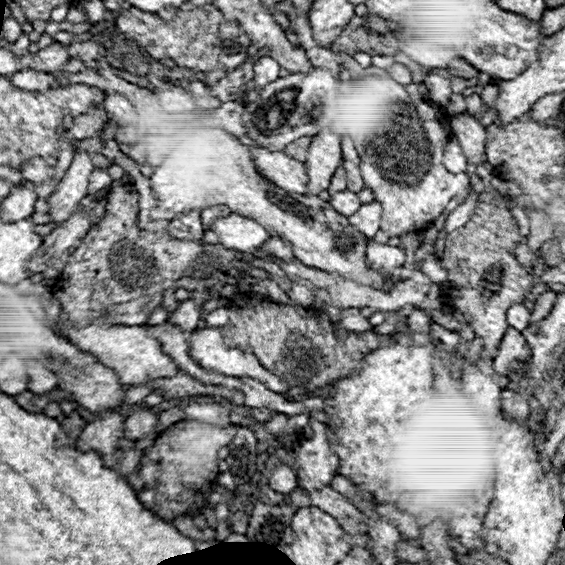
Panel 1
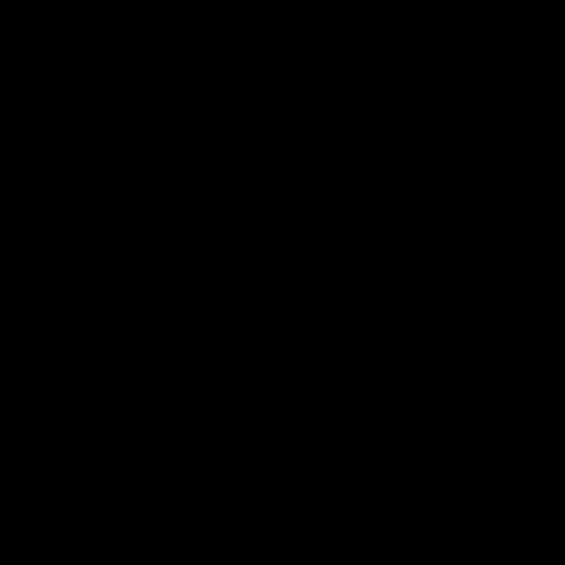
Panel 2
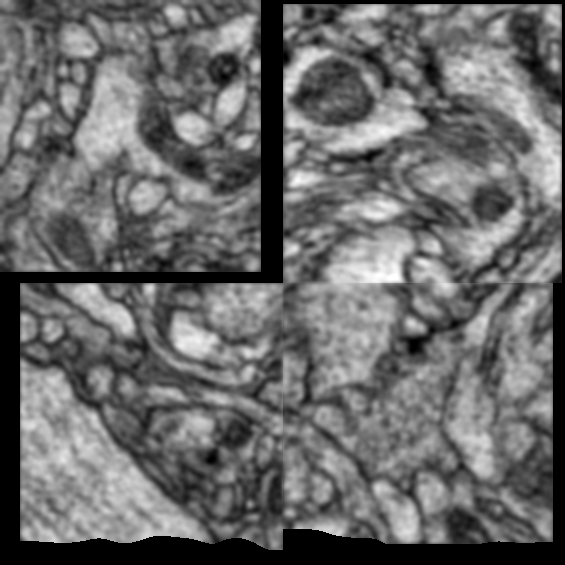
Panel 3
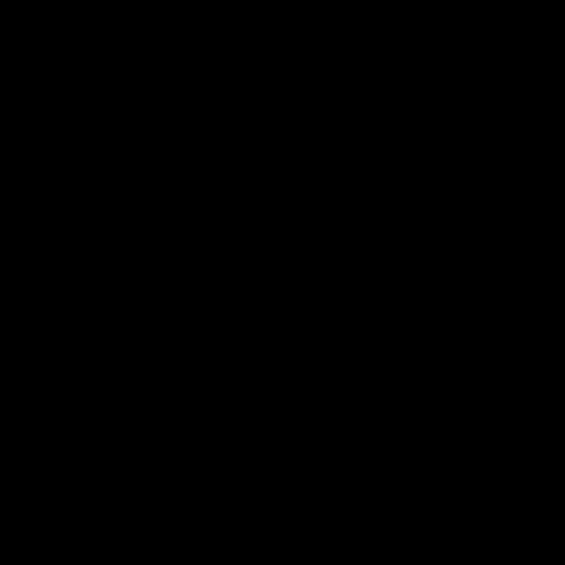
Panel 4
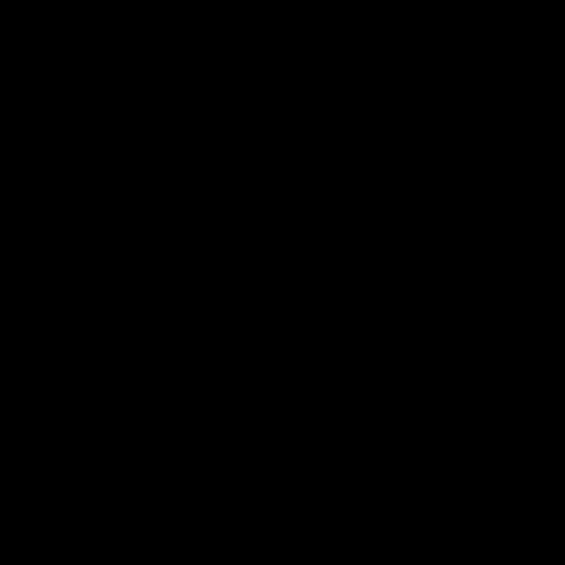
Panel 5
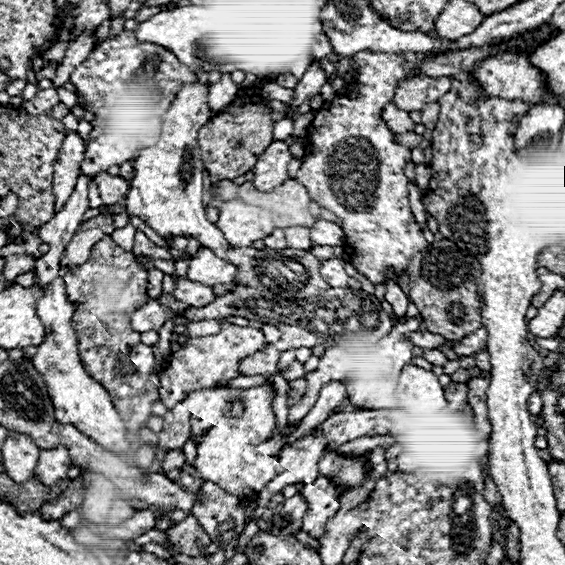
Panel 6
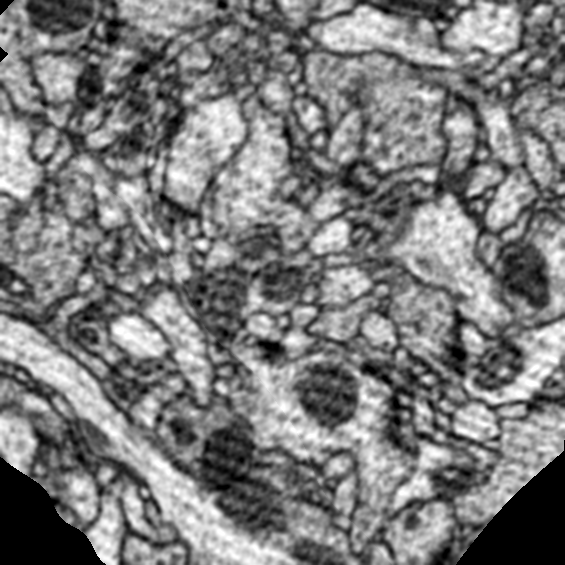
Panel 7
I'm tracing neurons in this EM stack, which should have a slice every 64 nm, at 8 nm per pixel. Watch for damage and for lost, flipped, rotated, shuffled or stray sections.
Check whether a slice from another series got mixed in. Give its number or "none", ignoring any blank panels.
none

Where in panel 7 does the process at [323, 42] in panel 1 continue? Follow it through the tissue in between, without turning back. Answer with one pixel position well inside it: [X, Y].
[475, 421]

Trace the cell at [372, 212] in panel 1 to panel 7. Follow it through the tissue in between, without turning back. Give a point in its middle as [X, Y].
[296, 343]

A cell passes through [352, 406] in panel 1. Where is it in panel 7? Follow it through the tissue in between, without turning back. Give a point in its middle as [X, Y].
[183, 334]

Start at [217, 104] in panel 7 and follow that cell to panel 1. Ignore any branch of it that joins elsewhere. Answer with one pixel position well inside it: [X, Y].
[213, 354]

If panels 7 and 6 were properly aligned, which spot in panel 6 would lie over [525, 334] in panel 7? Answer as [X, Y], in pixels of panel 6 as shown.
[183, 56]

